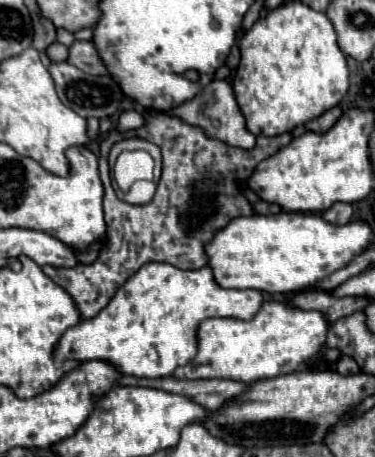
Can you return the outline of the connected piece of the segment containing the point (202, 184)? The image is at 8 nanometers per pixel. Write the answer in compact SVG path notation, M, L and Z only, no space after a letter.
M145 112L145 126L141 126L139 130L133 130L133 132L125 132L125 134L119 134L119 132L113 132L105 142L103 142L103 150L111 148L115 142L123 140L123 138L143 138L143 140L149 140L153 144L157 144L161 148L161 154L163 154L163 174L161 174L161 180L157 184L157 192L155 192L155 198L149 202L149 204L143 204L143 206L133 206L133 204L127 204L123 200L119 200L113 192L113 188L109 188L111 184L105 182L105 198L103 198L103 210L105 210L105 222L107 222L107 242L103 246L103 250L99 252L97 260L93 264L77 264L75 268L53 268L53 266L45 266L43 272L55 280L61 288L65 288L69 292L69 296L75 300L77 308L79 308L79 314L81 314L81 320L85 318L93 318L101 308L107 306L107 302L113 298L115 290L119 286L125 284L125 280L135 274L143 264L149 264L149 262L167 262L175 268L181 268L181 270L199 270L207 264L207 256L203 252L203 244L209 242L217 230L221 230L223 226L227 226L229 220L237 218L237 216L251 216L253 210L251 210L251 204L239 194L237 186L235 186L235 180L241 178L243 186L245 186L245 180L251 176L253 168L267 156L275 154L277 148L283 148L289 144L289 134L279 134L279 136L273 136L273 138L267 138L267 136L259 136L257 138L257 146L253 150L243 150L243 148L233 148L229 144L223 144L219 140L211 140L207 138L199 128L193 128L193 126L187 126L183 124L179 118L171 118L171 116L165 116L163 112Z

